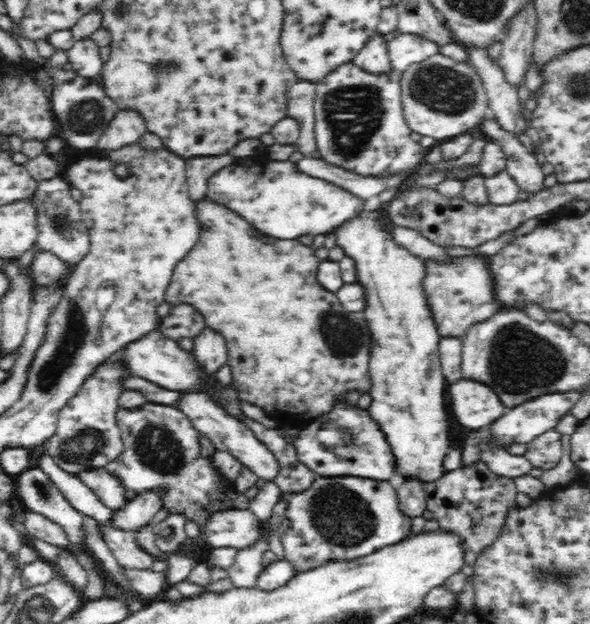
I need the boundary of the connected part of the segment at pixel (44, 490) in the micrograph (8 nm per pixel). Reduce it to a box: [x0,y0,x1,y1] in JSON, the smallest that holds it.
[16,465,84,548]

